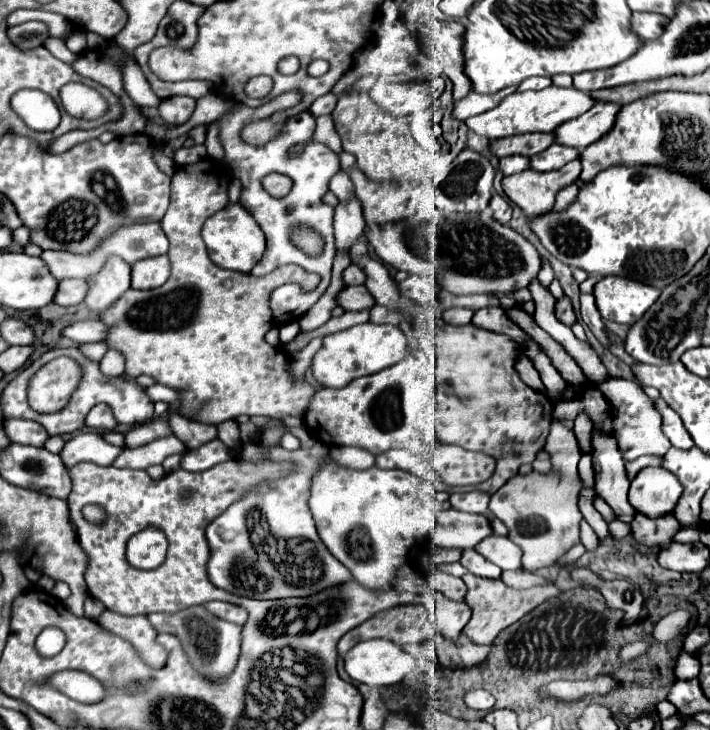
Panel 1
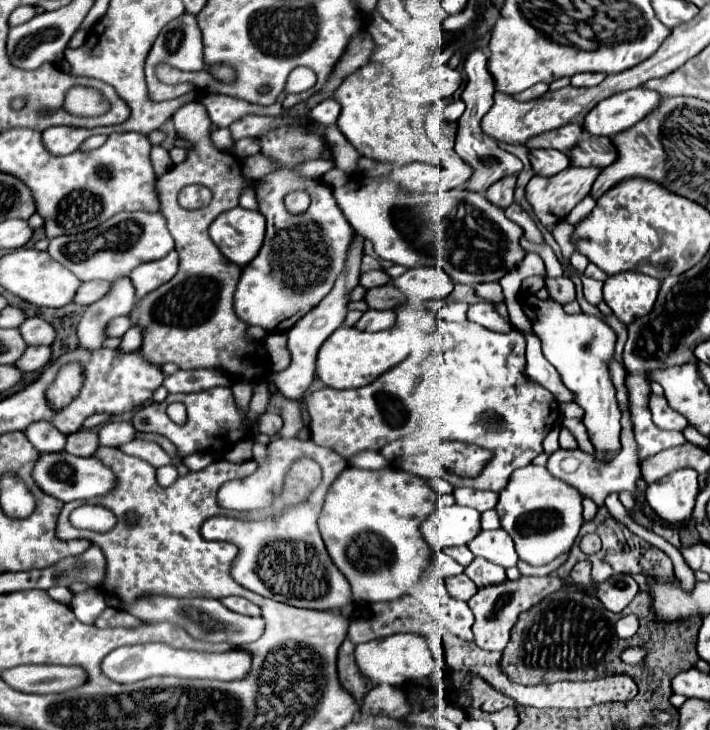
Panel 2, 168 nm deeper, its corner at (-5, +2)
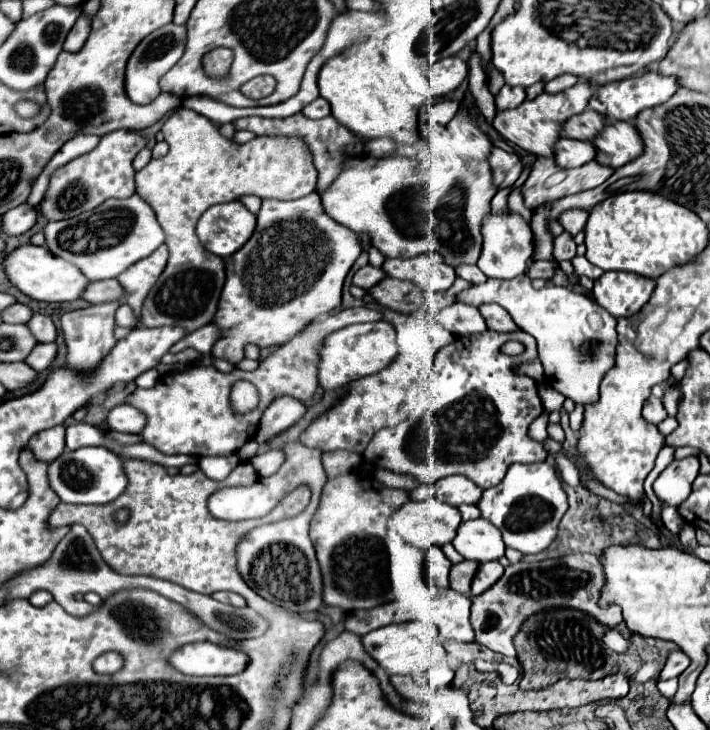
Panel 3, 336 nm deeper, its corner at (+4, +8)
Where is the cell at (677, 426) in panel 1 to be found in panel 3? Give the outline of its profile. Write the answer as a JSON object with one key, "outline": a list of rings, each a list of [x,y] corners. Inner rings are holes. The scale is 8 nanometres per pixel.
{"outline":[[[650,395],[648,401],[644,403],[644,411],[642,411],[642,415],[644,415],[644,419],[648,419],[648,421],[654,423],[654,425],[658,425],[660,421],[664,421],[664,419],[668,417],[668,413],[666,413],[662,401],[660,401],[658,397],[654,397],[654,395]]]}

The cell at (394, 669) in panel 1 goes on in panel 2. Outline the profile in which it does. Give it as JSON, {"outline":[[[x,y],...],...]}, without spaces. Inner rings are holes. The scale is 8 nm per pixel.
{"outline":[[[397,633],[397,635],[389,635],[385,639],[361,643],[355,649],[355,659],[357,659],[359,671],[367,679],[371,679],[375,683],[387,683],[387,685],[401,685],[411,679],[427,677],[437,667],[433,653],[427,645],[427,639],[421,635],[415,635],[415,633]]]}

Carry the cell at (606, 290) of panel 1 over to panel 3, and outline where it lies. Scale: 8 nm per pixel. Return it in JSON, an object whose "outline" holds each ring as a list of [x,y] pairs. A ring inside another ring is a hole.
{"outline":[[[608,271],[594,281],[592,295],[612,317],[630,317],[640,311],[654,291],[656,281],[624,271]]]}

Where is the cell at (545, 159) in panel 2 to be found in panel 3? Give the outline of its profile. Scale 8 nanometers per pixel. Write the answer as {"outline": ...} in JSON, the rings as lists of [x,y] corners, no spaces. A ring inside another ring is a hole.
{"outline":[[[560,139],[554,145],[554,161],[558,167],[578,167],[594,159],[596,149],[590,141],[574,141],[574,139]]]}

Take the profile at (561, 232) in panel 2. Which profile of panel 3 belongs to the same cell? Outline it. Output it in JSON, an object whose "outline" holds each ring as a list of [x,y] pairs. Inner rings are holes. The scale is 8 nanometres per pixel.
{"outline":[[[564,231],[554,239],[554,259],[560,261],[570,261],[576,255],[576,243],[572,241],[572,235]]]}

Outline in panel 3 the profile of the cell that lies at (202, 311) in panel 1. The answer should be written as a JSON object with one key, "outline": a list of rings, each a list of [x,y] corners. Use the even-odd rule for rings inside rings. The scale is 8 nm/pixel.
{"outline":[[[178,107],[162,125],[164,141],[170,145],[170,151],[162,159],[152,159],[142,171],[136,173],[136,193],[154,209],[158,223],[166,233],[166,245],[170,251],[170,259],[154,287],[150,289],[144,307],[142,307],[142,325],[144,327],[182,327],[186,333],[192,333],[204,325],[208,325],[218,309],[218,299],[224,287],[224,259],[218,255],[206,255],[206,249],[200,245],[196,235],[196,223],[202,213],[216,205],[234,201],[240,195],[256,195],[260,199],[300,199],[312,191],[316,191],[318,173],[312,163],[312,153],[304,145],[304,141],[296,137],[254,137],[252,141],[238,145],[230,143],[218,133],[218,127],[208,121],[204,115]]]}

